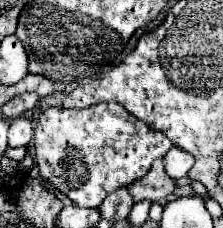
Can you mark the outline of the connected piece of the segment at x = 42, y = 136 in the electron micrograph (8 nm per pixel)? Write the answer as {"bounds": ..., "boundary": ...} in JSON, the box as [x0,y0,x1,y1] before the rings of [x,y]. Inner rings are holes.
{"bounds":[33,100,173,208],"boundary":[[[113,100],[85,110],[47,108],[39,114],[33,140],[41,178],[83,208],[99,208],[107,194],[143,178],[153,160],[173,148],[163,132],[149,128]]]}

